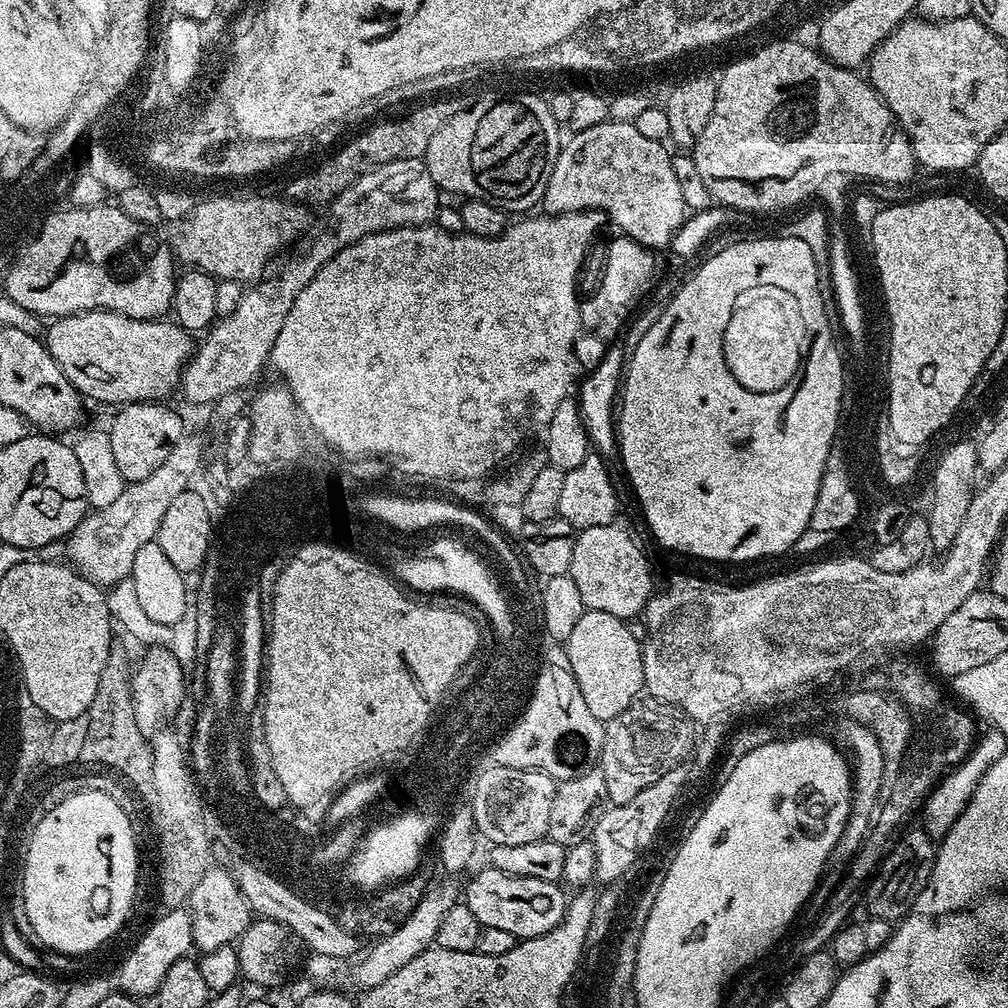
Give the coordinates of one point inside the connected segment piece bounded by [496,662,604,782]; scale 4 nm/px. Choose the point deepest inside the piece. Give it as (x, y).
(559, 736)

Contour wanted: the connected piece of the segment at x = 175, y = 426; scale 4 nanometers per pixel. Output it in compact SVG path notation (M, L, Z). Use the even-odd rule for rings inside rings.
M145 402L126 404L112 420L112 428L107 429L110 447L114 450L114 463L127 483L149 478L158 466L162 466L169 457L170 450L186 435L184 420L164 402Z

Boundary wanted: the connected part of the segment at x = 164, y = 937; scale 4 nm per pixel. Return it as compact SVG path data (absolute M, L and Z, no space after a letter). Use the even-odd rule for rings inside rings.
M187 907L174 908L155 917L156 921L140 936L140 941L128 952L128 957L120 964L119 991L137 998L151 997L157 993L166 972L174 962L187 957L193 951L192 914Z

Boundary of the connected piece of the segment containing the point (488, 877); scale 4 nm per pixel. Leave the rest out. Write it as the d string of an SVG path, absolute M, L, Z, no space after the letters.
M481 868L481 872L469 882L468 889L462 892L462 900L474 910L474 918L478 918L484 928L495 926L520 940L529 940L554 930L554 926L564 921L569 897L564 896L565 889L559 883L551 884L542 878L514 878L514 874L502 874L502 870Z

